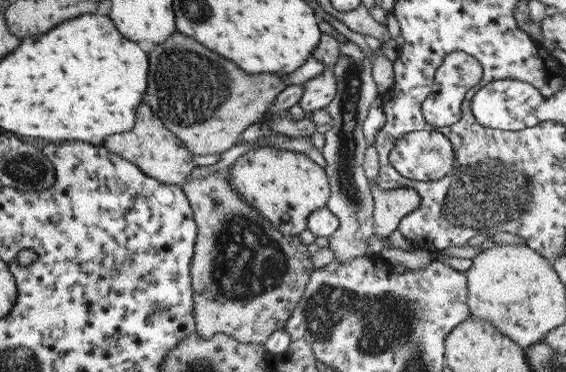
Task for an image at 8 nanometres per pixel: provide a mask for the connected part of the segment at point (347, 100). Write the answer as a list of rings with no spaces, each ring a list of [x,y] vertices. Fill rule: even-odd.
[[[338,42],[339,55],[331,66],[336,81],[336,92],[326,105],[326,112],[332,117],[330,125],[324,129],[324,145],[321,155],[325,160],[324,172],[329,183],[330,195],[324,206],[335,218],[338,227],[328,237],[327,247],[335,254],[334,262],[345,264],[355,258],[366,256],[367,240],[374,235],[373,200],[362,163],[367,146],[362,134],[362,121],[376,92],[370,69],[372,62],[353,42]]]

